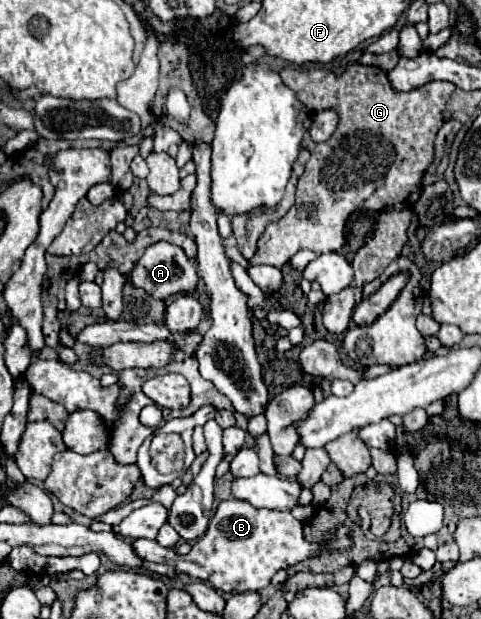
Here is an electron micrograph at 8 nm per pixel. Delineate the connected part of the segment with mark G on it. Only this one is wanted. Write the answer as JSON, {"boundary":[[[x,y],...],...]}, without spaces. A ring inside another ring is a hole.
{"boundary":[[[361,63],[349,65],[341,75],[323,67],[283,69],[281,79],[285,81],[285,85],[289,85],[289,89],[297,93],[297,99],[301,99],[303,105],[309,105],[309,109],[333,109],[339,115],[339,125],[331,139],[327,139],[325,143],[317,143],[311,151],[305,173],[299,177],[297,183],[297,203],[289,209],[285,217],[267,225],[257,243],[255,255],[249,259],[249,267],[283,267],[299,249],[311,249],[317,255],[341,251],[345,223],[353,211],[391,211],[413,207],[421,195],[421,177],[433,161],[433,141],[435,133],[443,125],[445,103],[455,89],[453,83],[431,81],[411,93],[397,93],[391,87],[383,69]],[[385,141],[393,147],[393,155],[389,157],[385,157]]]}

